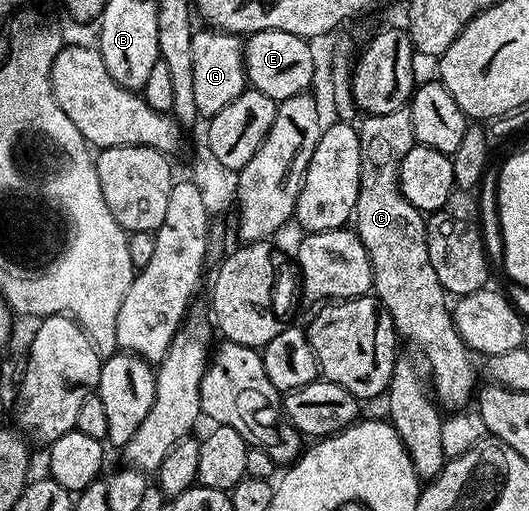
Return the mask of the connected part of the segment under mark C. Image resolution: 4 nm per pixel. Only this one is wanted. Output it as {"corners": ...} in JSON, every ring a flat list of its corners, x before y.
{"corners":[[404,109,368,115,362,121,364,123,357,127,361,145,361,177,353,230,361,237,371,258,375,278,374,298,391,314,398,338,408,339,420,351,418,354,425,360,436,400,444,408,451,407,447,409,466,408,470,399,472,402,477,387,475,363,471,360,473,352,459,336,449,296,441,281,437,281,433,265,429,265,424,212,409,205,399,188,401,161,405,153,416,146,411,112]]}

